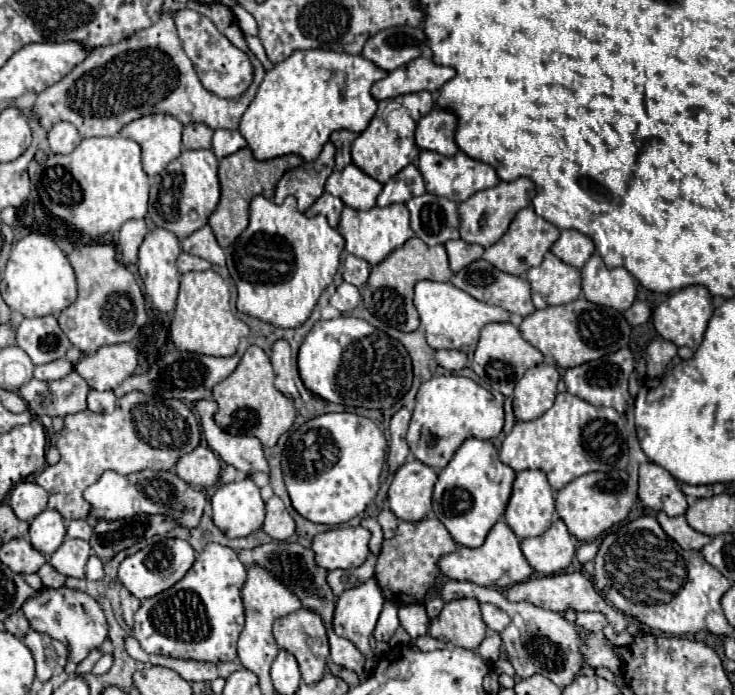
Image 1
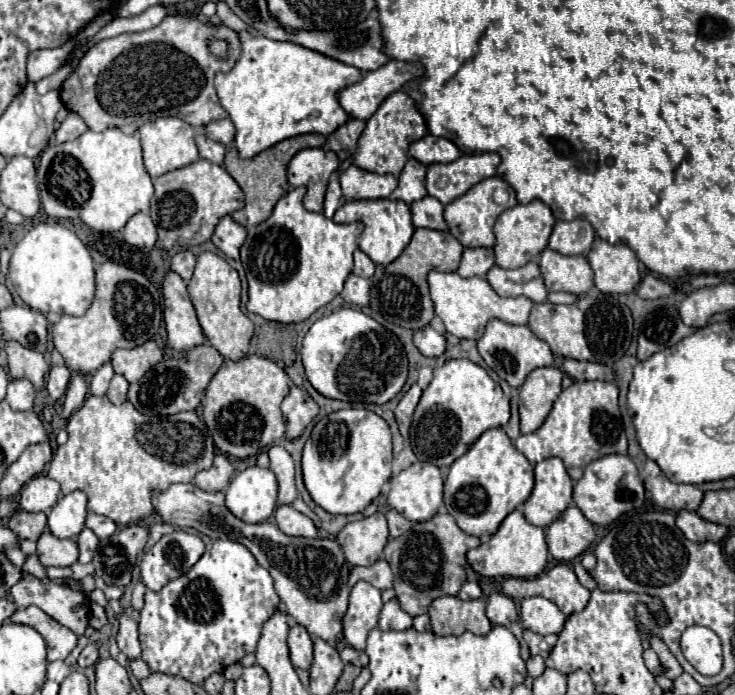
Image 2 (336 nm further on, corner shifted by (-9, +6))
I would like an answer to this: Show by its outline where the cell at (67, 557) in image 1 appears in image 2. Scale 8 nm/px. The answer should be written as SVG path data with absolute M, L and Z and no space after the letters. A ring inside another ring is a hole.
M84 528L82 532L80 532L80 536L78 536L78 548L80 548L80 558L78 558L78 562L82 562L82 564L88 564L88 562L92 562L92 556L94 556L94 552L96 552L96 548L98 548L98 536L90 530L90 528Z

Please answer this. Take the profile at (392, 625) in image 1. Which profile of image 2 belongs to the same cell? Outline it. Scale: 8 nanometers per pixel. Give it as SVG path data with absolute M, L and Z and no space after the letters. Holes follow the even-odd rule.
M390 600L384 604L380 612L380 630L408 630L412 626L412 616L408 616L398 600Z

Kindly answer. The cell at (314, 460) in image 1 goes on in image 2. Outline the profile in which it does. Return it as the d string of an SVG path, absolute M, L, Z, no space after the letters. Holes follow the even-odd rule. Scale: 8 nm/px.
M349 408L324 416L306 440L302 454L304 484L312 500L332 514L362 512L390 478L392 434L388 424L366 408Z

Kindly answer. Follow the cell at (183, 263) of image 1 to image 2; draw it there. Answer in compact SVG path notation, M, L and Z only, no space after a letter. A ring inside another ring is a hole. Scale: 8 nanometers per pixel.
M180 250L178 254L174 254L170 270L176 272L184 282L188 282L192 278L194 264L196 264L196 256L190 250Z

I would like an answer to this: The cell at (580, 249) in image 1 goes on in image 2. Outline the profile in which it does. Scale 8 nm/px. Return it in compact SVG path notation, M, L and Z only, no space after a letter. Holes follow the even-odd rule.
M576 218L570 222L558 220L548 240L548 248L566 256L586 256L594 242L594 228L588 220Z

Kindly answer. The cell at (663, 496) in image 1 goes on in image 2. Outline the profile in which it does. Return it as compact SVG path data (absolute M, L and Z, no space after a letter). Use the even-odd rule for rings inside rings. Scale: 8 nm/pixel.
M646 460L642 472L640 472L646 490L652 494L652 500L664 508L664 510L672 510L672 512L680 512L680 510L696 510L702 502L702 490L698 486L692 484L676 484L670 482L662 470L658 468L656 462Z

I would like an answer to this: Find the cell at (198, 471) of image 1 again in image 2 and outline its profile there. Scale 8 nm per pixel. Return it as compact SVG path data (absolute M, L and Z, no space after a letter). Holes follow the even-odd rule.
M216 454L212 468L198 472L194 478L194 484L204 492L224 492L230 484L232 474L234 474L234 468L230 460L224 454Z

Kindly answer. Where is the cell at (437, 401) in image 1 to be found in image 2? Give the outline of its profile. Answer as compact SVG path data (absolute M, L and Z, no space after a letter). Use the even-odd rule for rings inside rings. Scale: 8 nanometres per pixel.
M446 360L440 368L434 368L434 378L428 384L428 388L422 392L422 398L416 406L414 420L410 426L410 442L412 450L418 460L428 460L430 464L436 464L438 468L450 466L456 458L460 458L486 430L500 428L510 418L510 400L504 396L498 382L494 382L484 368L470 360Z

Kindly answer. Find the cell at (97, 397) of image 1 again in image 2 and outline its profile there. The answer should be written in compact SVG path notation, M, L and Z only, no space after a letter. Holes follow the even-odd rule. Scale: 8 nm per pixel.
M116 374L110 382L110 388L108 388L108 398L112 404L122 404L126 400L126 392L128 392L128 380L120 374Z

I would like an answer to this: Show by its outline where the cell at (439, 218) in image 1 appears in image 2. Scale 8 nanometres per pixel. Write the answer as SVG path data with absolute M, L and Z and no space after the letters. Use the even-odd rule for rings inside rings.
M424 196L422 200L416 200L410 204L412 212L412 224L416 228L432 228L432 230L448 230L446 220L444 220L444 206L432 198Z

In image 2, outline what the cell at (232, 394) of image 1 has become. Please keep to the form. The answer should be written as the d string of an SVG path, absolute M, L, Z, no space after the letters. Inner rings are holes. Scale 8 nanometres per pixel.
M248 356L238 362L224 360L206 388L202 418L220 454L250 458L284 436L280 404L288 396L288 374L284 368L262 356Z

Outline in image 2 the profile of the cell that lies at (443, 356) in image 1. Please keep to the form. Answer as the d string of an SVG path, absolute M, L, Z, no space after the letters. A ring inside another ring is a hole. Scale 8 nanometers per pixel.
M424 326L414 332L414 346L424 354L424 356L442 356L446 350L446 338L436 332L432 326Z

